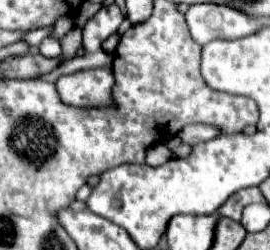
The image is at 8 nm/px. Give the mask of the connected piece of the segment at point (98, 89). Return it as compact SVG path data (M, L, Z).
M107 67L61 75L55 83L61 101L69 107L109 107L113 105L113 71Z

